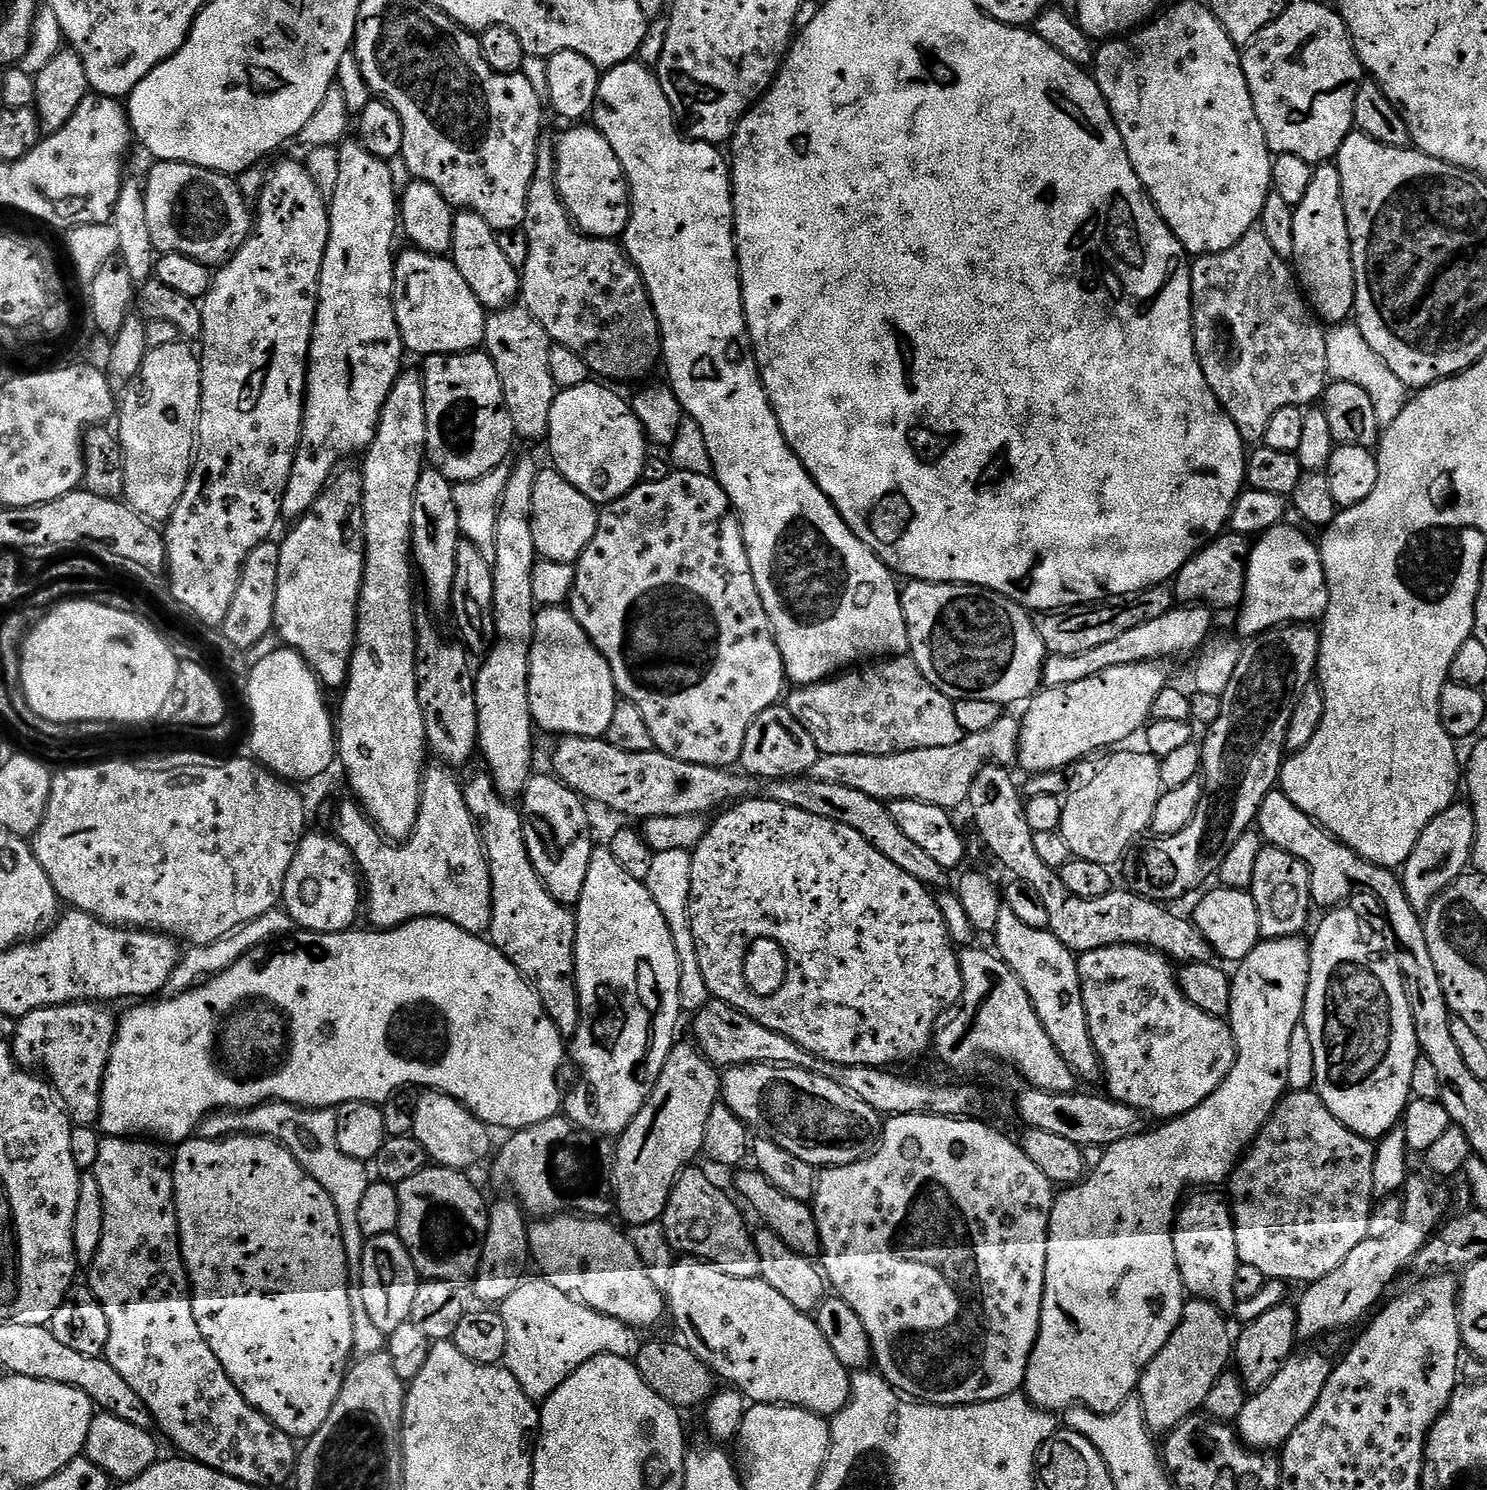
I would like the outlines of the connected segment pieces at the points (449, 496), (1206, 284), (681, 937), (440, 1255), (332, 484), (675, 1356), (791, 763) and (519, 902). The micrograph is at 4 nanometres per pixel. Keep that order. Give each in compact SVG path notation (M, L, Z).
M425 467L424 473L418 478L418 490L414 490L414 518L412 519L412 555L415 567L424 575L424 588L428 591L428 600L436 608L447 609L452 602L452 592L455 586L456 571L458 570L458 542L462 538L460 530L460 519L458 518L458 506L454 506L454 484L453 481L446 479L437 468Z
M1259 226L1252 228L1237 244L1230 246L1230 250L1222 250L1218 254L1199 257L1191 265L1192 270L1192 333L1196 343L1196 360L1202 366L1202 374L1210 386L1210 390L1218 398L1218 402L1224 407L1224 413L1234 422L1240 437L1246 442L1263 441L1266 434L1266 426L1270 426L1270 418L1278 414L1286 406L1304 408L1312 406L1323 397L1325 388L1330 383L1328 375L1328 363L1326 362L1326 328L1323 323L1314 315L1295 275L1290 267L1289 261L1283 260L1262 234Z
M662 850L653 855L650 862L650 874L646 881L650 894L654 894L654 902L658 902L658 910L662 910L662 918L666 918L666 926L670 926L670 934L678 950L678 962L680 963L678 998L680 999L680 1011L684 1014L700 1012L710 1002L706 981L702 979L702 969L698 966L698 950L694 946L694 934L690 926L691 869L691 851Z
M429 1166L414 1174L414 1178L406 1178L396 1189L400 1207L398 1235L425 1281L468 1282L478 1270L490 1204L468 1176L471 1175L467 1171L458 1168Z
M340 470L328 481L324 492L310 506L310 510L301 516L299 520L291 525L292 533L285 540L279 541L280 545L280 565L278 566L278 598L276 599L276 623L275 631L281 641L287 647L293 648L298 654L302 654L308 665L314 670L314 674L319 678L321 685L325 689L343 689L344 683L348 681L348 663L352 660L352 651L356 645L356 619L358 618L358 602L360 601L360 591L362 590L362 578L364 577L364 510L362 508L362 498L364 497L364 478L359 471L344 472Z
M645 1339L635 1356L634 1363L638 1374L642 1374L646 1386L650 1386L650 1390L654 1390L658 1398L666 1398L666 1402L673 1404L677 1410L696 1407L699 1409L707 1405L718 1388L718 1380L712 1369L683 1342L675 1344L672 1340Z
M777 706L762 710L762 714L754 718L750 730L746 730L746 742L742 746L738 764L739 767L744 767L741 769L747 775L757 777L761 781L786 780L811 773L814 762L818 762L820 755L814 738L810 738L802 722L798 722L794 714L790 714L787 706Z
M487 770L476 772L463 781L466 810L476 820L476 830L488 859L490 882L492 883L492 925L488 927L487 939L505 958L519 970L525 980L540 996L550 1022L558 1026L560 1035L571 1038L576 1035L580 1021L580 999L576 989L576 913L569 905L559 904L546 890L534 862L530 862L530 850L526 850L524 818L519 807L511 799L502 797L492 781L492 773Z

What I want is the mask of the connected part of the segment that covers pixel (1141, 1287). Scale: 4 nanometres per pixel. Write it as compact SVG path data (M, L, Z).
M1287 936L1277 940L1261 939L1246 958L1235 965L1236 976L1231 977L1232 993L1230 994L1230 1010L1226 1020L1232 1030L1232 1037L1236 1043L1236 1061L1226 1074L1226 1078L1194 1110L1190 1110L1185 1116L1177 1116L1167 1122L1161 1123L1160 1128L1153 1127L1143 1132L1141 1136L1131 1136L1122 1142L1114 1142L1103 1149L1104 1157L1096 1164L1096 1169L1089 1171L1079 1184L1074 1184L1063 1189L1064 1192L1055 1197L1052 1206L1052 1217L1048 1227L1048 1241L1046 1242L1046 1278L1044 1279L1044 1297L1042 1298L1042 1314L1040 1315L1040 1333L1036 1339L1034 1350L1030 1354L1030 1362L1026 1370L1023 1391L1032 1403L1044 1409L1049 1414L1063 1413L1064 1409L1073 1406L1089 1408L1098 1414L1110 1414L1116 1412L1128 1401L1128 1397L1139 1389L1140 1376L1148 1369L1148 1364L1166 1346L1170 1334L1178 1326L1178 1322L1184 1313L1186 1293L1184 1283L1178 1274L1178 1262L1174 1254L1174 1242L1172 1241L1172 1229L1178 1215L1178 1209L1185 1199L1187 1190L1191 1184L1204 1184L1200 1186L1216 1186L1229 1179L1232 1171L1240 1163L1245 1152L1252 1146L1258 1133L1264 1129L1264 1124L1272 1117L1272 1112L1280 1099L1289 1091L1286 1073L1290 1066L1290 1038L1294 1030L1301 1027L1304 1019L1304 1003L1306 1002L1306 990L1310 978L1310 944L1307 939L1300 936Z

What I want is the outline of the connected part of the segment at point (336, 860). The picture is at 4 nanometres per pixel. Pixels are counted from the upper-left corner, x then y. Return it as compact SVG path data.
M312 831L305 835L300 849L294 854L294 862L290 862L290 870L286 870L282 908L293 925L305 932L346 932L355 925L352 923L356 920L356 911L362 908L362 880L358 875L356 860L339 838Z

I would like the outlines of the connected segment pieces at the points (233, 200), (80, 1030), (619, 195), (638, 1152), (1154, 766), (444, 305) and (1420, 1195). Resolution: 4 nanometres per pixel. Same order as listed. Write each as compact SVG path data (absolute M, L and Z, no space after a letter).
M161 160L159 162L153 163L153 168L149 170L148 172L148 180L147 176L146 179L143 181L144 186L144 197L146 198L146 226L150 226L150 238L152 239L152 247L155 249L157 253L162 252L177 252L178 254L186 254L190 258L194 258L198 262L202 262L203 264L207 264L209 266L223 266L228 263L232 253L236 252L239 248L242 247L242 245L248 240L248 235L252 232L252 225L254 223L254 212L252 209L252 212L250 209L249 201L244 199L244 196L242 193L240 193L239 186L237 184L237 181L233 179L231 175L222 173L222 172L215 172L214 170L210 170L209 168L199 168L198 166L194 166L193 164L183 164L182 162L174 162L173 164L169 162L169 160Z
M81 1002L79 1004L60 1004L56 1008L43 1008L42 1010L34 1010L30 1014L19 1017L15 1021L16 1033L10 1036L10 1043L12 1045L12 1056L16 1060L17 1064L25 1070L40 1070L36 1068L44 1067L43 1075L50 1081L55 1093L60 1098L60 1103L64 1105L73 1125L76 1126L92 1126L100 1119L100 1103L102 1102L103 1090L104 1090L104 1075L108 1069L108 1059L112 1053L112 1044L116 1040L116 1030L118 1027L117 1017L111 1016L107 1012L105 1005L100 1002Z
M572 126L569 132L564 132L556 146L556 189L560 201L564 203L572 223L586 236L597 236L603 240L616 240L623 237L628 219L632 213L632 197L628 190L628 175L622 170L622 162L618 162L618 154L610 147L610 142L602 138L595 126Z
M677 1042L673 1044L666 1062L662 1066L660 1081L652 1087L652 1093L645 1100L642 1110L631 1120L615 1141L616 1179L614 1181L614 1208L628 1226L654 1224L663 1217L666 1202L672 1193L672 1187L685 1168L697 1155L704 1151L706 1138L706 1121L710 1110L721 1099L721 1073L696 1047L695 1043Z
M1147 750L1120 752L1101 763L1094 779L1064 800L1059 832L1066 838L1073 857L1115 866L1127 854L1128 847L1151 829L1161 791L1160 761Z
M419 250L407 251L395 257L396 285L392 291L398 330L404 339L405 349L409 353L417 352L420 358L477 351L484 343L488 316L478 298L474 298L474 290L470 290L462 274L458 274L458 266L454 266L451 259L444 256L431 256L429 252Z
M1413 1175L1404 1185L1404 1217L1390 1234L1384 1238L1363 1240L1346 1257L1346 1262L1338 1266L1338 1270L1326 1274L1326 1278L1315 1280L1301 1291L1304 1293L1300 1296L1300 1304L1295 1305L1296 1335L1301 1341L1316 1340L1319 1336L1328 1336L1331 1332L1354 1327L1364 1315L1367 1317L1385 1299L1384 1291L1391 1286L1392 1279L1407 1264L1411 1265L1416 1255L1428 1245L1430 1237L1449 1215L1448 1188L1444 1185L1447 1183L1424 1176Z

